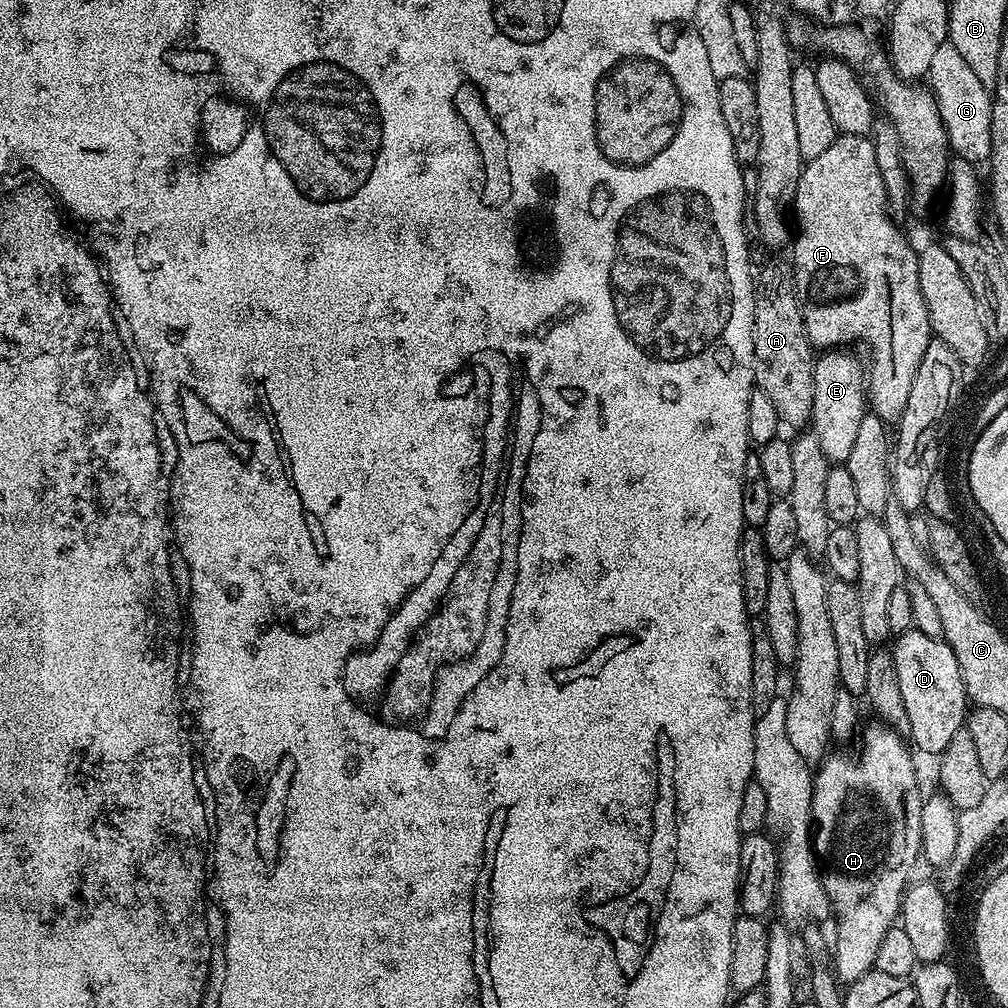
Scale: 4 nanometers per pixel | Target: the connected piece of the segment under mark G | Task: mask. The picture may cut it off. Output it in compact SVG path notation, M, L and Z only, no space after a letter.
M948 41L938 46L926 78L929 89L936 98L939 116L947 132L949 149L957 157L975 164L982 163L982 160L987 161L992 153L993 95L991 91L975 77L974 70L966 66L962 54Z

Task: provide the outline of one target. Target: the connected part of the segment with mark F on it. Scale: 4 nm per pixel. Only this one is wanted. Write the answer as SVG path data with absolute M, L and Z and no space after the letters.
M837 135L836 140L831 144L831 146L824 151L822 154L818 154L818 158L807 161L804 165L804 169L800 171L800 177L798 178L798 190L796 191L796 207L794 209L794 228L795 236L794 243L791 245L790 253L790 263L792 266L792 272L796 276L796 293L800 299L800 309L802 310L802 322L806 326L806 334L808 335L808 341L811 342L813 349L816 350L836 350L841 346L856 346L856 344L861 340L866 347L872 351L872 368L870 364L870 379L866 384L866 400L870 405L871 415L877 416L878 418L884 420L885 422L896 422L899 421L900 415L906 410L906 398L910 398L910 386L914 386L914 374L918 374L918 366L922 362L922 354L926 354L926 346L933 340L932 335L932 323L930 322L930 314L926 310L926 302L922 298L922 290L918 286L918 252L908 245L905 233L901 231L895 220L892 219L888 214L888 199L886 198L886 190L882 186L882 174L878 170L878 158L874 158L874 146L872 145L871 139L867 136L842 136Z

